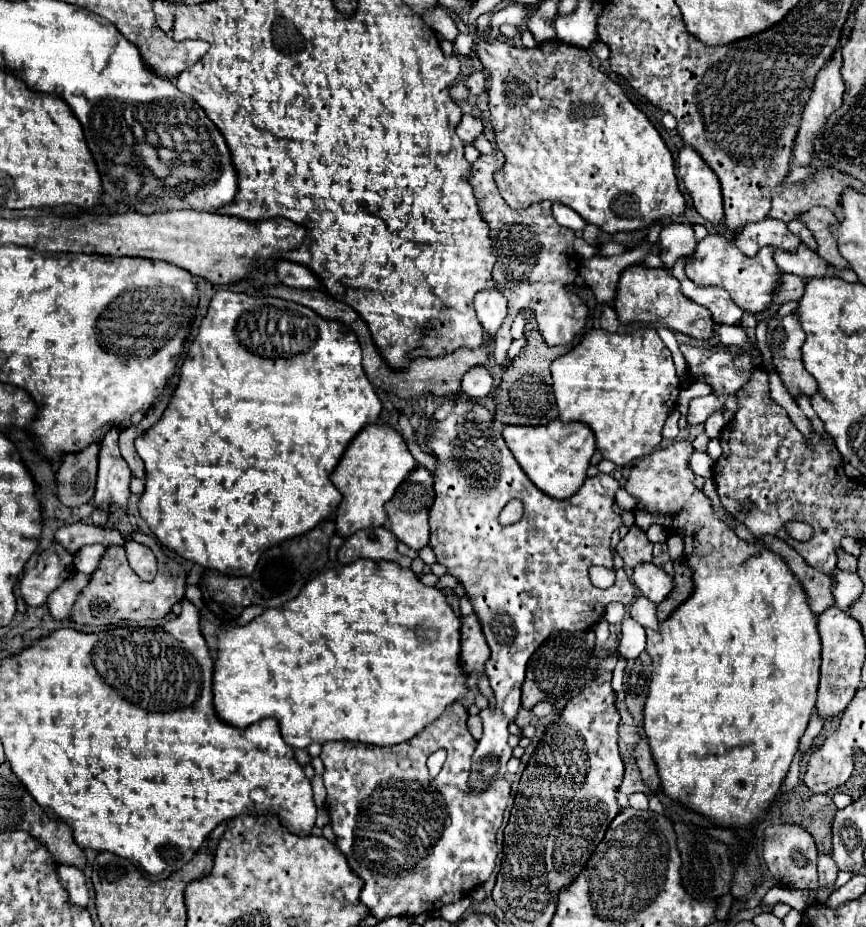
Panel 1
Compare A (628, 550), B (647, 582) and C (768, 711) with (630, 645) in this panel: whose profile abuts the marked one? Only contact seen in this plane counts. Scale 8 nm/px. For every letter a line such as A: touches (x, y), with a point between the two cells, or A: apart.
A: apart
B: apart
C: touches (646, 639)

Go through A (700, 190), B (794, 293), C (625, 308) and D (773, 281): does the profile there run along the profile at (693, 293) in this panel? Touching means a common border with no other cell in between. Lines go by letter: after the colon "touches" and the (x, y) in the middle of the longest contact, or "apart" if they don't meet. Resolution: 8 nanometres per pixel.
A: apart
B: apart
C: touches (692, 299)
D: touches (711, 285)

